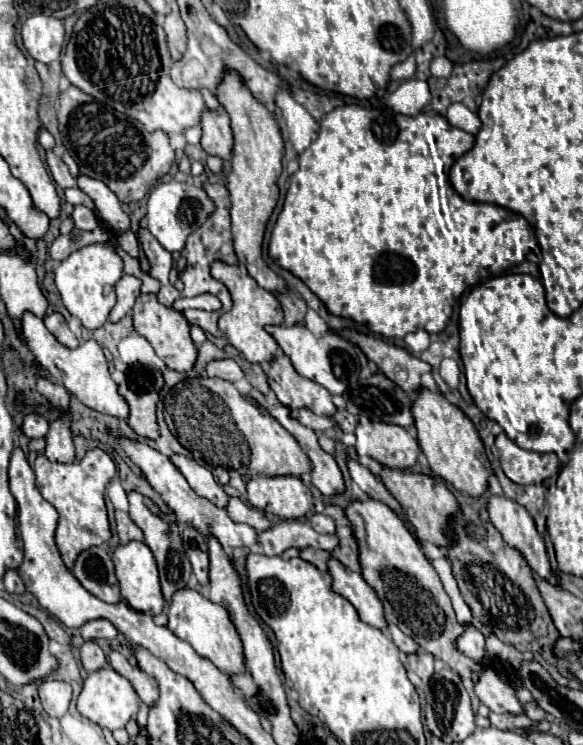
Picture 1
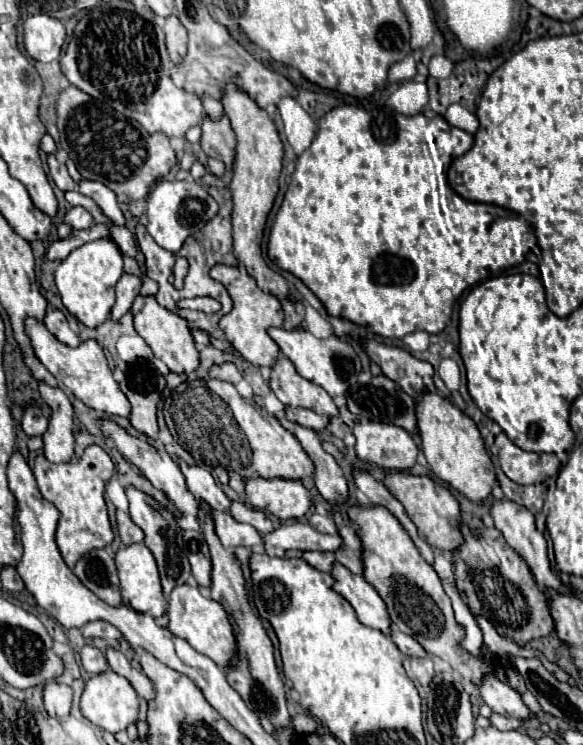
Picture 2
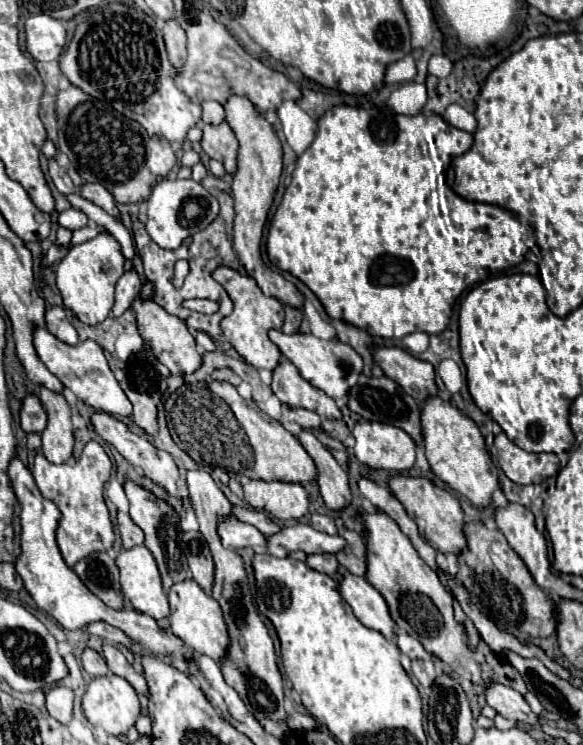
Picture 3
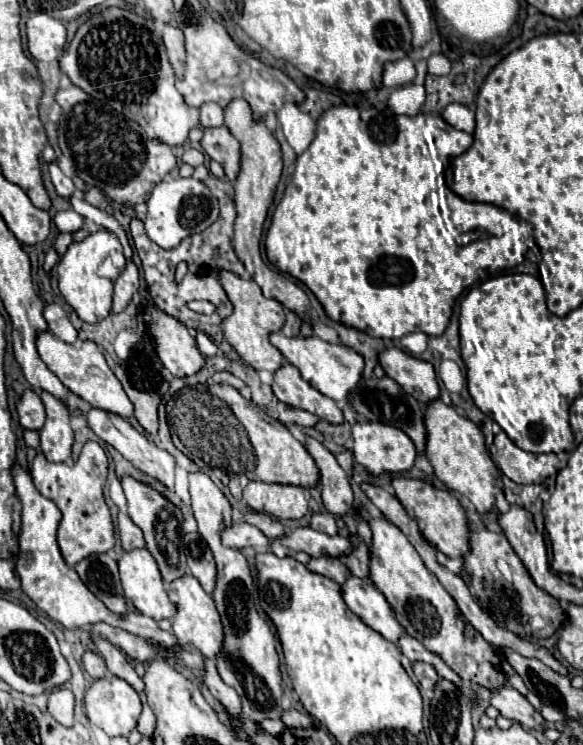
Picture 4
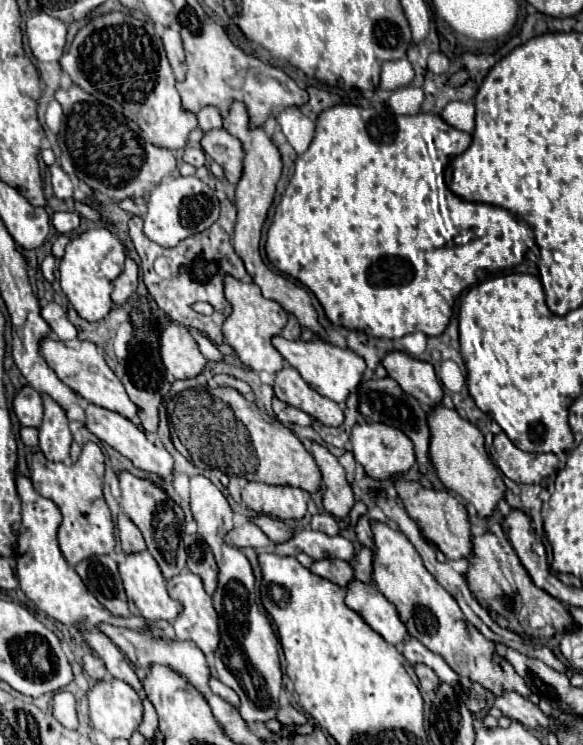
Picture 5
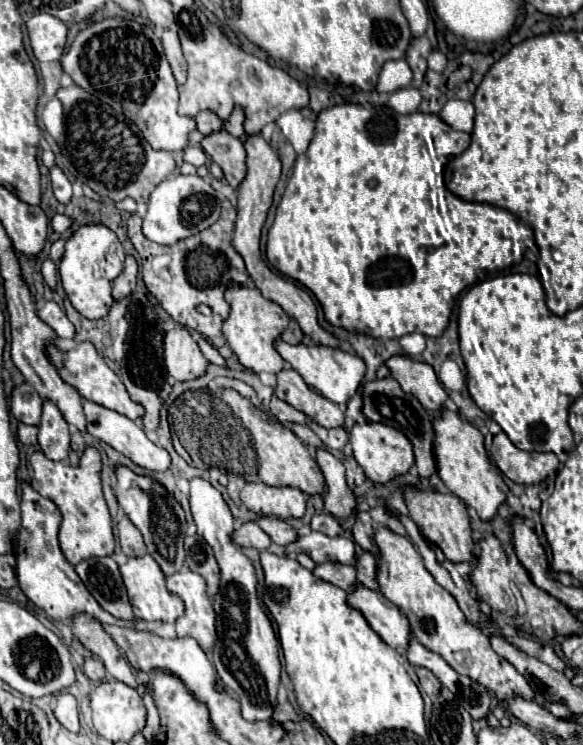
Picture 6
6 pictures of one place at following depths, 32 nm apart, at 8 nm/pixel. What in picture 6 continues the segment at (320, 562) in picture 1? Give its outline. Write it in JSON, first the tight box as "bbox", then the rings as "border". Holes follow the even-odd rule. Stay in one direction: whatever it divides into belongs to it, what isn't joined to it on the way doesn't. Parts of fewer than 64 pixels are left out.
{"bbox":[314,562,356,592],"border":[[[324,562],[314,568],[314,574],[318,578],[322,578],[324,582],[330,582],[346,592],[352,592],[352,588],[356,588],[354,566],[346,566],[346,564],[338,564],[338,562]]]}

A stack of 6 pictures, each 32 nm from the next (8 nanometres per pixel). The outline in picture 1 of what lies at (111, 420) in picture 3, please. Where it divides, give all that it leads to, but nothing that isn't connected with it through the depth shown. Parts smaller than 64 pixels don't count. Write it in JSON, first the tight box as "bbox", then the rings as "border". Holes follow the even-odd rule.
{"bbox":[118,436,258,552],"border":[[[118,436],[118,444],[120,444],[120,448],[124,450],[124,454],[144,472],[144,476],[146,476],[146,480],[152,484],[152,488],[162,494],[162,498],[164,498],[166,504],[172,508],[172,512],[174,512],[174,516],[176,516],[178,522],[192,520],[194,526],[196,526],[204,536],[206,536],[206,534],[214,534],[214,536],[220,540],[220,544],[224,546],[226,552],[230,552],[230,550],[236,548],[236,546],[252,546],[252,544],[258,542],[258,532],[256,532],[252,526],[234,522],[234,520],[228,516],[226,510],[216,508],[216,506],[212,506],[208,500],[196,496],[196,494],[190,490],[186,478],[180,474],[180,470],[172,464],[172,460],[170,460],[166,454],[150,448],[150,446],[144,444],[144,442],[138,442],[138,440],[132,440],[132,438],[126,438],[126,436]]]}

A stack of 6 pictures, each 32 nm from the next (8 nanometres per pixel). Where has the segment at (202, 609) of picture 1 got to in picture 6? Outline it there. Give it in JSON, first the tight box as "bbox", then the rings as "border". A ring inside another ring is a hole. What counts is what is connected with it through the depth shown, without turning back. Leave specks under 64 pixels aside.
{"bbox":[166,570,216,650],"border":[[[180,570],[166,576],[170,592],[184,600],[184,616],[176,620],[178,636],[192,636],[204,650],[210,650],[216,642],[216,616],[212,600],[206,594],[204,578],[192,570]]]}

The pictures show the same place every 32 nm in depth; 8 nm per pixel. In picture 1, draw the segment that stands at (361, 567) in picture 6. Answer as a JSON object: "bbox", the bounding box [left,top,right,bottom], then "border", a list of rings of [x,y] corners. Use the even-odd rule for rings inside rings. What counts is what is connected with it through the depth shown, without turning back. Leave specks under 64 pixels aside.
{"bbox":[332,520,360,572],"border":[[[348,520],[336,522],[336,534],[340,538],[338,548],[332,552],[336,560],[340,560],[346,568],[352,568],[352,572],[360,572],[360,562],[358,562],[358,544],[352,532],[352,526]]]}

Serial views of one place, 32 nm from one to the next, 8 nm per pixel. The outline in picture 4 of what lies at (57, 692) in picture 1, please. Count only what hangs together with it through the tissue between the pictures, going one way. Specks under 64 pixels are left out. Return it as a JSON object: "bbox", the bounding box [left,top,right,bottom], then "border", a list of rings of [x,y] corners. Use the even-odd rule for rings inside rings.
{"bbox":[48,688,74,726],"border":[[[56,688],[50,692],[48,712],[64,726],[74,726],[74,694],[66,688]]]}

